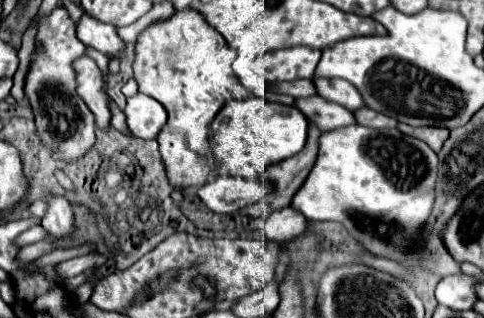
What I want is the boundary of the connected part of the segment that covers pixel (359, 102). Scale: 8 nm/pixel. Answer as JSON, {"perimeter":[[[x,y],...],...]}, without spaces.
{"perimeter":[[[317,78],[313,80],[317,90],[319,90],[319,96],[329,100],[329,102],[335,102],[335,104],[341,104],[345,106],[347,110],[355,112],[359,108],[365,108],[365,102],[363,102],[363,96],[359,96],[359,90],[355,86],[351,86],[349,82],[343,82],[339,78]]]}

